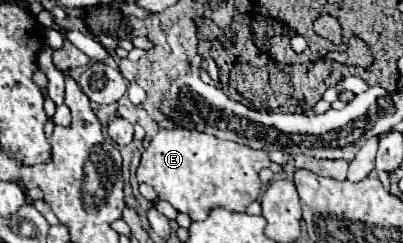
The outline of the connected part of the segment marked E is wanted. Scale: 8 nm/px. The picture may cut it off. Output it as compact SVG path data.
M159 129L149 147L141 155L141 163L137 169L137 181L147 183L155 189L157 197L171 203L179 213L187 213L191 221L203 221L211 207L225 207L229 211L245 211L249 203L253 203L261 193L261 181L257 173L263 167L269 167L271 159L265 151L253 151L245 145L233 141L221 141L213 135L185 131L185 129Z

